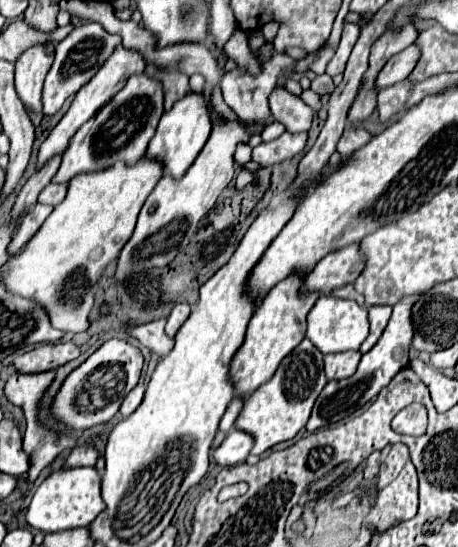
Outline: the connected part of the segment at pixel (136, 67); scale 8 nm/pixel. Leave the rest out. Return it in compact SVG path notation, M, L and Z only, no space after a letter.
M117 46L117 52L113 52L113 56L105 62L105 66L101 66L101 70L75 94L75 100L71 104L71 108L67 110L67 114L61 118L61 122L51 130L51 134L47 136L47 140L43 142L43 146L39 148L39 156L37 156L37 170L43 168L43 164L47 164L53 156L63 154L67 150L69 140L73 138L73 134L89 120L97 114L99 108L103 108L129 80L129 76L133 74L141 74L145 70L145 64L141 60L141 56L137 56L137 52L129 52L123 46Z

